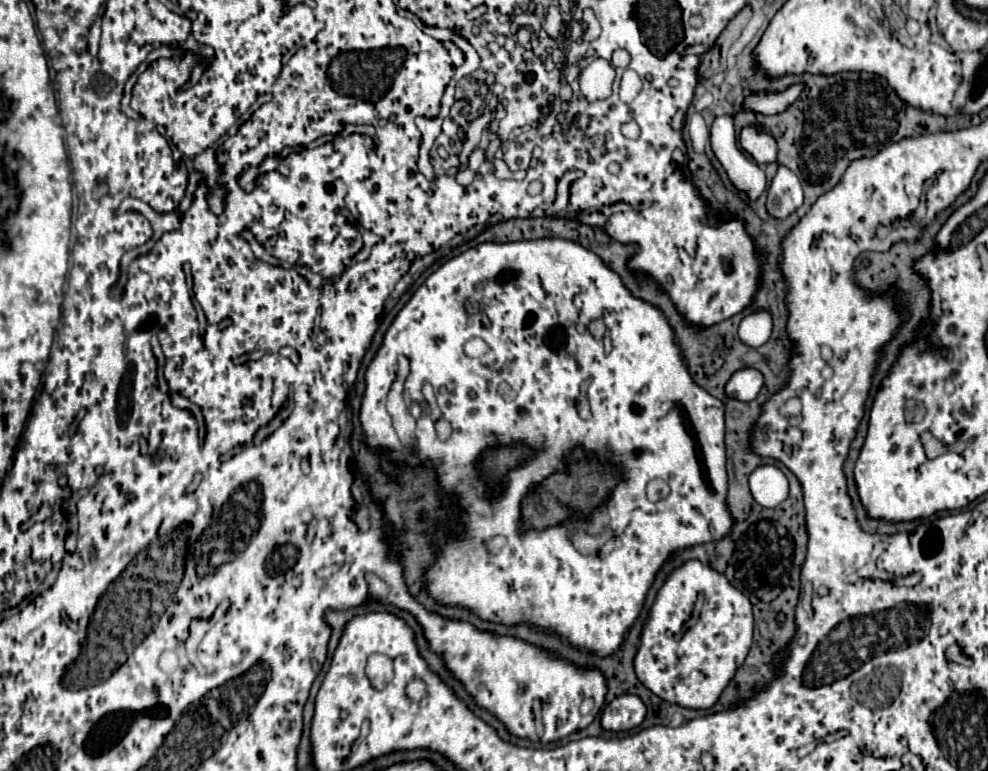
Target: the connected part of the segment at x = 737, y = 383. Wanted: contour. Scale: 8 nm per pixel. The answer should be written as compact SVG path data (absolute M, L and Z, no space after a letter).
M744 368L734 372L732 380L726 386L726 392L740 400L752 400L758 396L760 388L762 388L762 374L754 368Z

